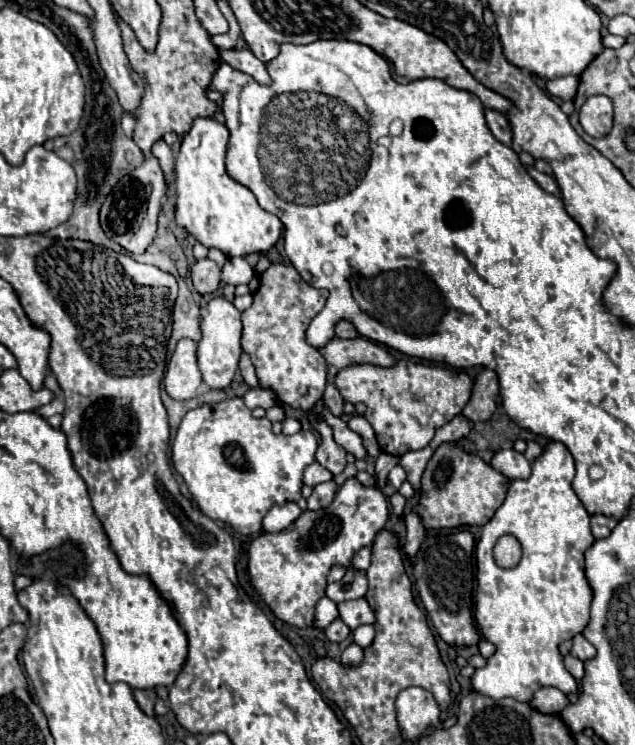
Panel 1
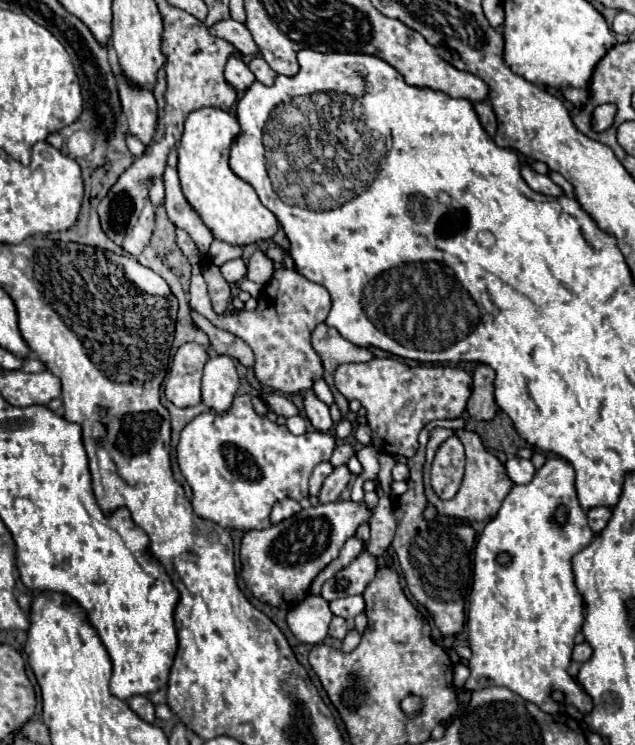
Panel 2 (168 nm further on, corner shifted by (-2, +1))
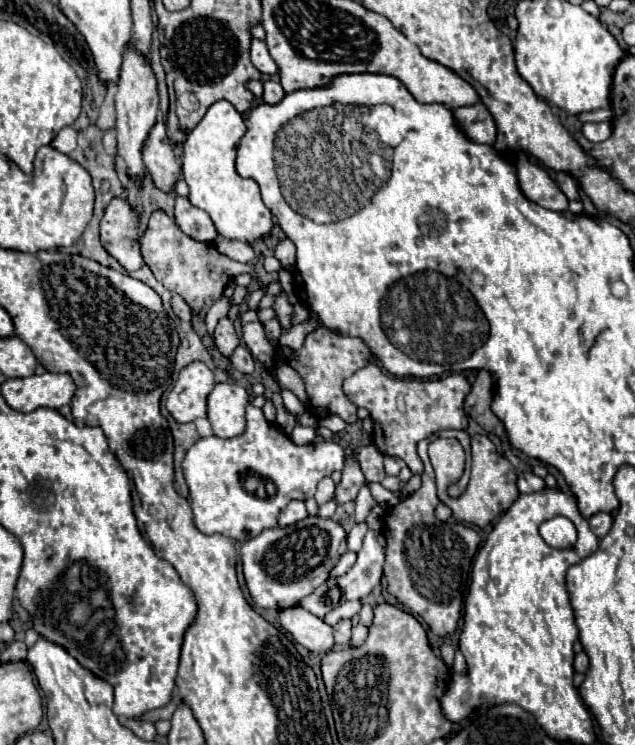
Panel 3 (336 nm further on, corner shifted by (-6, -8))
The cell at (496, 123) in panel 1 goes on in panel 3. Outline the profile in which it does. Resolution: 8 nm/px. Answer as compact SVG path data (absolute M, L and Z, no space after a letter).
M482 102L464 106L464 108L456 108L452 110L452 114L454 114L458 128L472 142L488 144L488 146L496 142L496 122L492 120L492 114L488 112L488 108Z

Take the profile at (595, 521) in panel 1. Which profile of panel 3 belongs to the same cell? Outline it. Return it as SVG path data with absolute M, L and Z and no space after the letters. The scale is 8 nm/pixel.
M598 512L598 514L594 514L594 516L588 520L588 524L590 524L592 532L594 532L598 538L602 538L602 536L606 536L608 530L612 528L612 514L608 514L608 512Z

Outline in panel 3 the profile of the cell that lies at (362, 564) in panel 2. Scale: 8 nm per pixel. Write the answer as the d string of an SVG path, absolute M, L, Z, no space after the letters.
M368 530L366 538L364 538L364 546L358 552L356 564L344 576L336 578L336 584L342 590L342 600L362 600L362 598L366 598L372 592L372 588L380 584L382 566L384 566L384 536L382 536L382 532Z

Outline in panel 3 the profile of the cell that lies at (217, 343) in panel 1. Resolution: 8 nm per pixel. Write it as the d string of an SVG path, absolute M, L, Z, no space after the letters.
M216 384L208 396L208 420L218 438L236 438L246 430L248 392L236 384Z

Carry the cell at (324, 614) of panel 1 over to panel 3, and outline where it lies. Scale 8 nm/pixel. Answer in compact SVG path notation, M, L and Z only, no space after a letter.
M286 608L280 612L280 626L288 630L298 644L316 654L326 654L334 648L332 628L322 618L304 612L302 608Z

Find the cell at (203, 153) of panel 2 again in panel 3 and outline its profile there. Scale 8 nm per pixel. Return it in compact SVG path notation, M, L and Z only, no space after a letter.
M214 102L200 124L188 134L182 152L182 172L190 186L190 202L212 218L218 234L228 240L254 242L256 238L268 234L274 226L270 210L260 198L260 188L254 180L242 178L236 168L236 148L246 132L246 124L240 112L228 102Z

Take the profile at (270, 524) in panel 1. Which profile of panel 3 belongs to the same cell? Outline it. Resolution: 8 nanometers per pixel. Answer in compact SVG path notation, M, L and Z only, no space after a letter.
M292 500L292 502L290 502L290 504L288 504L284 510L282 510L278 524L280 524L280 526L290 526L290 524L296 524L296 522L304 520L306 516L308 516L308 512L306 512L304 502Z

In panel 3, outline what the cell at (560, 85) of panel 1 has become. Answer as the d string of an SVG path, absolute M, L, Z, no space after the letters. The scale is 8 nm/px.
M596 110L596 112L586 112L578 116L580 122L610 122L612 120L612 110Z

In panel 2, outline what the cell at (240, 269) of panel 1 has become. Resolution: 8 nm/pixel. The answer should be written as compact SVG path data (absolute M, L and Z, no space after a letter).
M232 259L232 261L224 263L220 267L220 271L228 283L238 283L246 277L246 263L242 259Z

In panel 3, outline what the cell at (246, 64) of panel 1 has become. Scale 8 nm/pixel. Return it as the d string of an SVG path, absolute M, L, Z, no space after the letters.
M266 80L264 82L264 96L262 98L264 98L266 104L278 104L284 96L286 96L286 92L280 86L280 82L276 82L276 80Z

